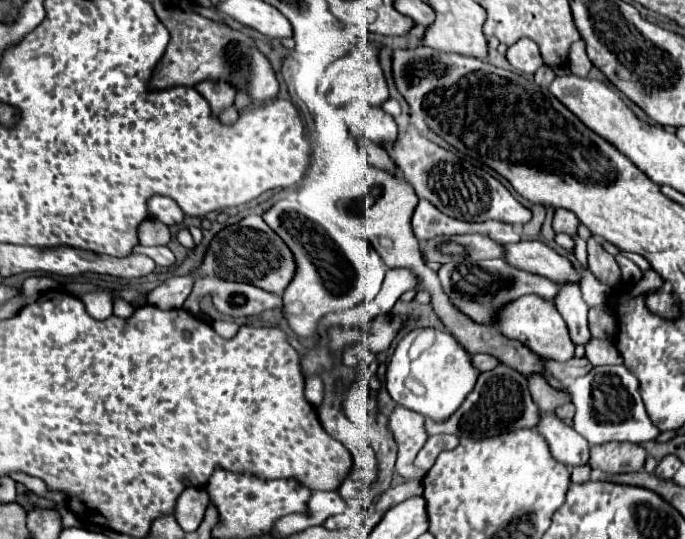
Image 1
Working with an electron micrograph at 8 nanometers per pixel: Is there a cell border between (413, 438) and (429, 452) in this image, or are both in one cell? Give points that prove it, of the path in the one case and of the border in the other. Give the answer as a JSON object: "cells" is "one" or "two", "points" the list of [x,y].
{"cells":"two","points":[[425,472],[415,468],[413,462],[429,436]]}

